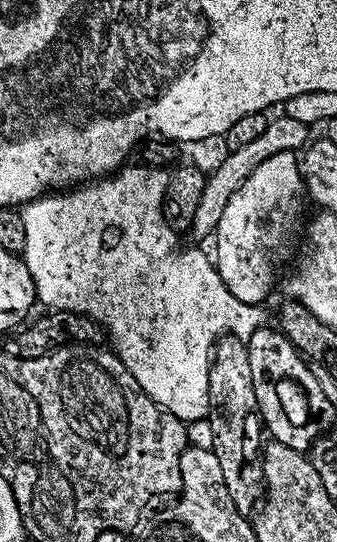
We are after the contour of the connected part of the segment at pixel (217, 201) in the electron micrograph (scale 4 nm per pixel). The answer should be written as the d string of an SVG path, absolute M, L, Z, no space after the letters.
M278 114L275 120L274 117L267 119L264 131L253 142L240 146L240 150L226 152L223 160L215 166L214 173L211 171L207 175L204 194L200 196L200 203L196 206L193 235L206 236L209 232L211 235L217 229L220 218L224 214L228 202L232 199L232 194L236 194L236 190L240 190L240 186L244 186L244 182L248 182L248 174L252 174L252 170L256 170L256 166L260 166L260 162L272 158L272 154L297 153L299 150L305 149L311 139L310 132L311 129L304 122L296 122L296 118Z

